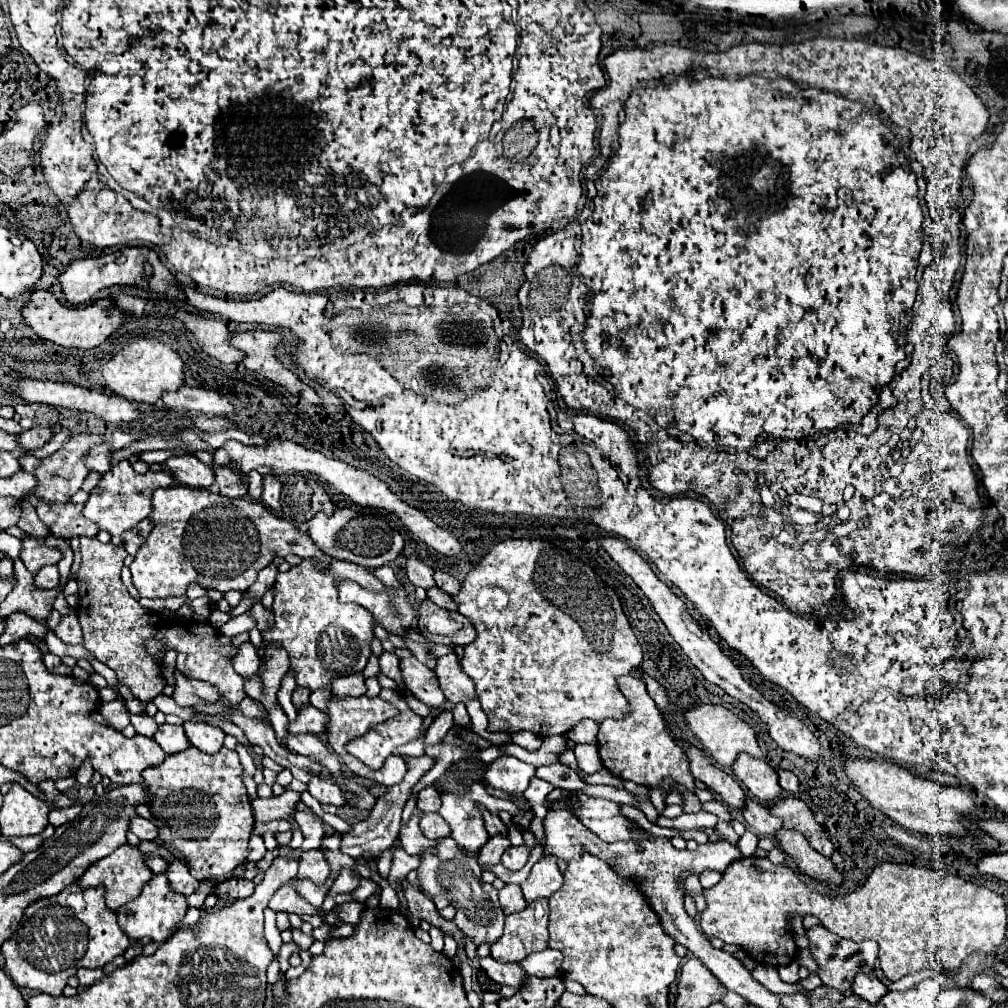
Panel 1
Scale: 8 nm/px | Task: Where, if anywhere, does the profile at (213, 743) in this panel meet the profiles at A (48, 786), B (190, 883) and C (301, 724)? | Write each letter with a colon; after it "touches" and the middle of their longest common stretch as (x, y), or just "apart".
A: apart
B: apart
C: apart

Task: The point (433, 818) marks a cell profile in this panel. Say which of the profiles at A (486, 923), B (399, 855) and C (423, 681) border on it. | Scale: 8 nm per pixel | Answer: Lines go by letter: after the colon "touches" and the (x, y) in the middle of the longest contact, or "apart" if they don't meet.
A: touches (442, 837)
B: apart
C: apart

